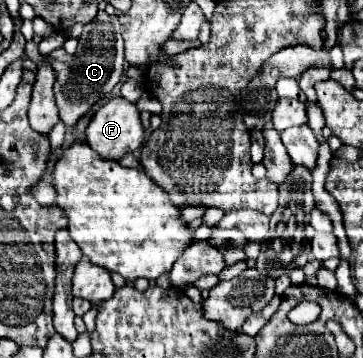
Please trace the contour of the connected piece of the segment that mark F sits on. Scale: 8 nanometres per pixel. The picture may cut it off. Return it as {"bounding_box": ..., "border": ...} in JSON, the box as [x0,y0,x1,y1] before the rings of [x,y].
{"bounding_box":[86,98,146,160],"border":[[[112,98],[108,100],[90,120],[88,128],[86,128],[86,142],[92,150],[96,150],[102,158],[110,158],[110,160],[120,160],[124,154],[134,152],[138,148],[144,146],[146,140],[146,132],[144,126],[140,122],[140,112],[136,108],[136,104],[130,104],[124,98]]]}

